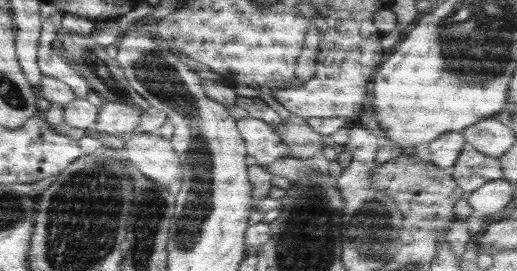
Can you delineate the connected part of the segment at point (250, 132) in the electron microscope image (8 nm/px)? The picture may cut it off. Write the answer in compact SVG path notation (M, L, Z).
M249 116L237 120L237 127L245 142L247 154L256 158L256 165L265 168L271 162L289 156L287 146L274 132L273 125Z

